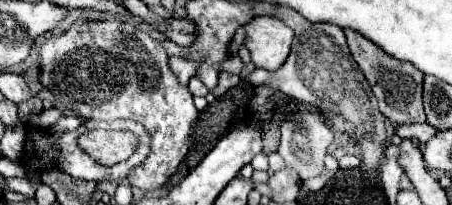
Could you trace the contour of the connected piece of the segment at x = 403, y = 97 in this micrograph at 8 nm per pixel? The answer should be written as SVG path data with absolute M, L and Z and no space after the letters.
M345 29L345 35L347 35L347 43L349 43L353 59L357 61L367 81L371 83L371 89L379 101L379 109L391 121L393 129L399 129L405 123L425 123L425 113L423 113L423 103L421 103L423 73L417 71L411 63L399 61L387 55L373 41L363 37L361 33L355 33L353 29Z

